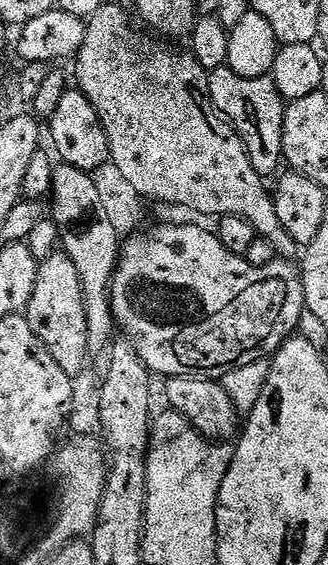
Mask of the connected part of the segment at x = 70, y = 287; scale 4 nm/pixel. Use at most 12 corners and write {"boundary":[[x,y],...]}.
{"boundary":[[73,259],[39,261],[25,316],[66,372],[89,338]]}

